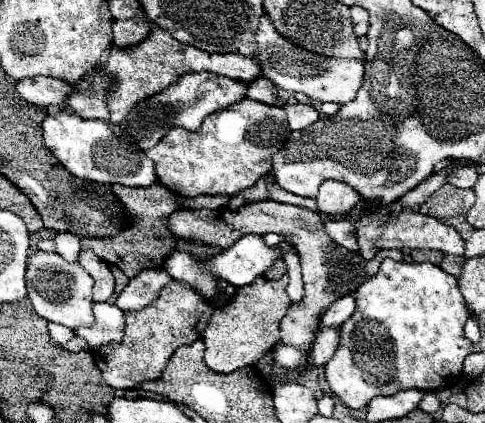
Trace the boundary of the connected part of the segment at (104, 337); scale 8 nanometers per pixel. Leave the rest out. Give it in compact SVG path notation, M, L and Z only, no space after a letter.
M95 303L95 327L79 327L75 335L87 339L91 351L109 343L119 343L125 335L125 313L115 305Z

